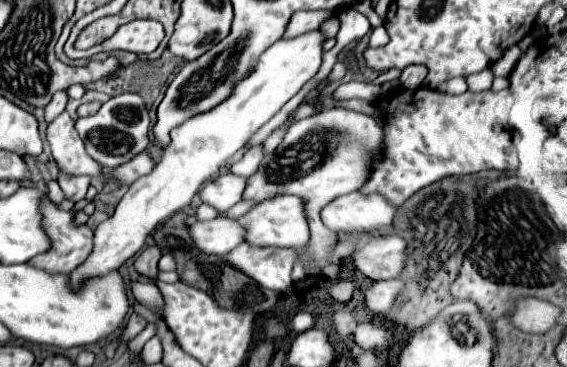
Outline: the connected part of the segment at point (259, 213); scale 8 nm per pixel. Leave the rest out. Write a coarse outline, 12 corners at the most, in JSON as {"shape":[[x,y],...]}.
{"shape":[[268,198],[240,218],[254,246],[302,248],[304,200]]}

